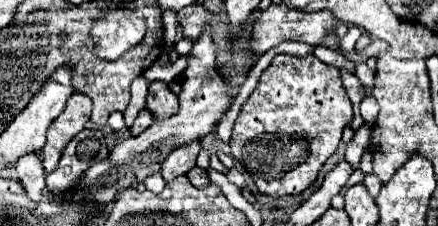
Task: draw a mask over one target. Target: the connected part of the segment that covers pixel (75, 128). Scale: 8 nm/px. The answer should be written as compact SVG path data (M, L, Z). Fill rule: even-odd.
M71 94L65 110L57 116L57 122L49 128L47 144L43 152L43 168L53 172L61 160L65 146L83 130L87 128L91 114L91 102L83 94Z

